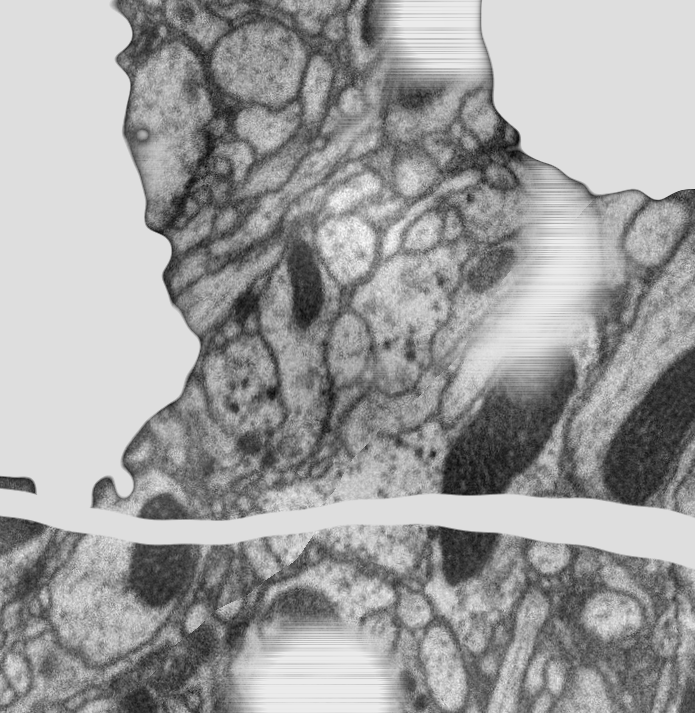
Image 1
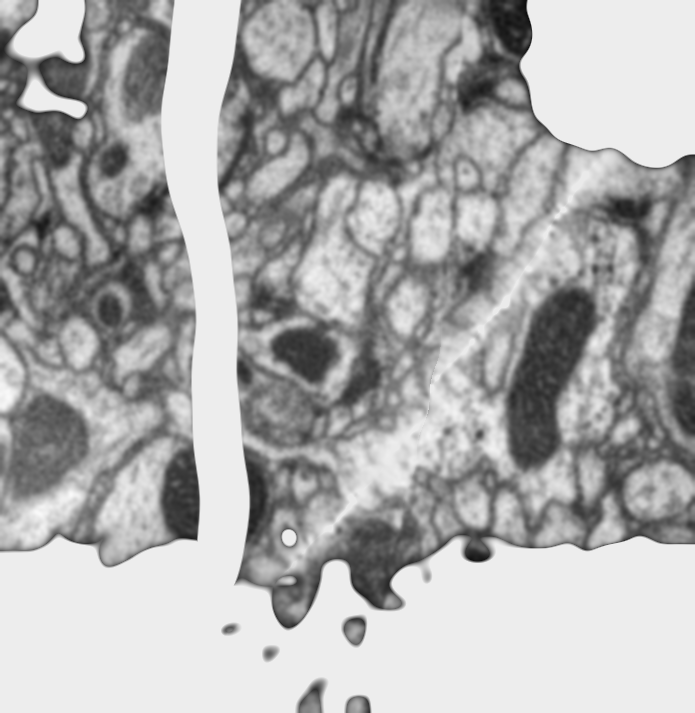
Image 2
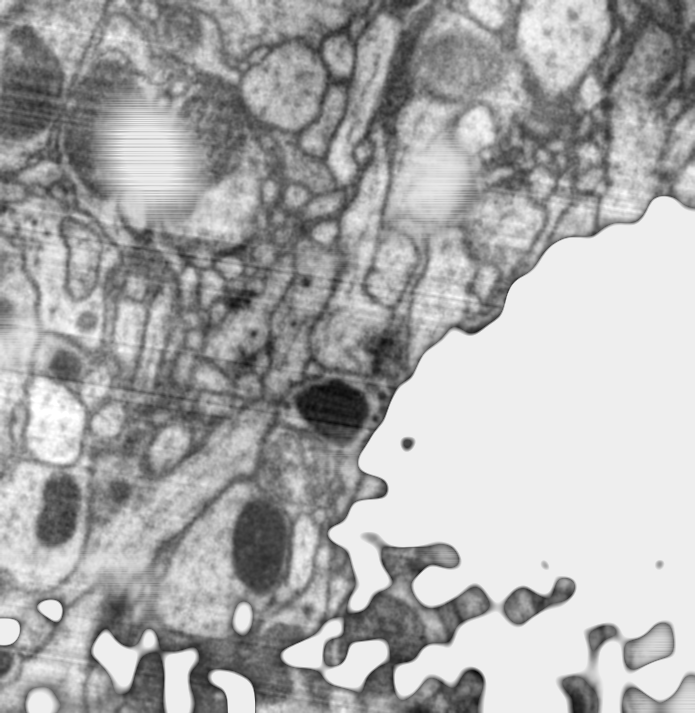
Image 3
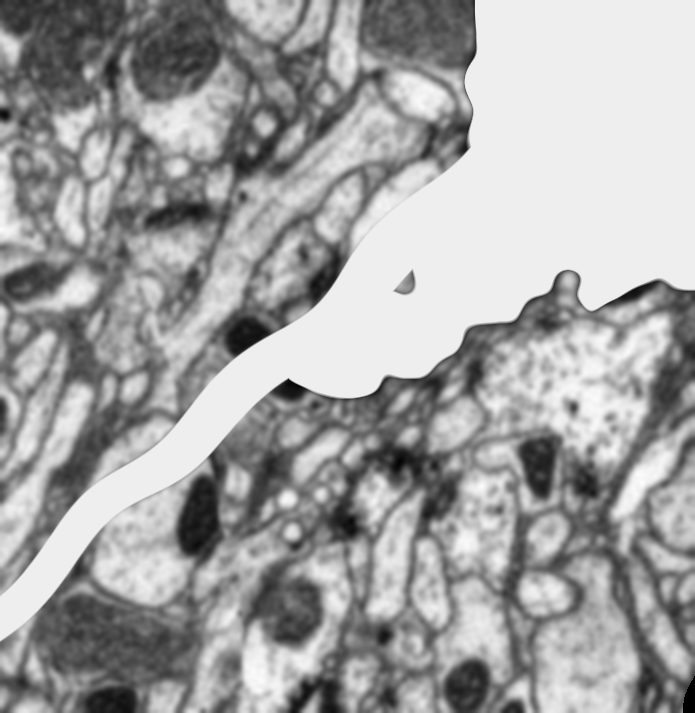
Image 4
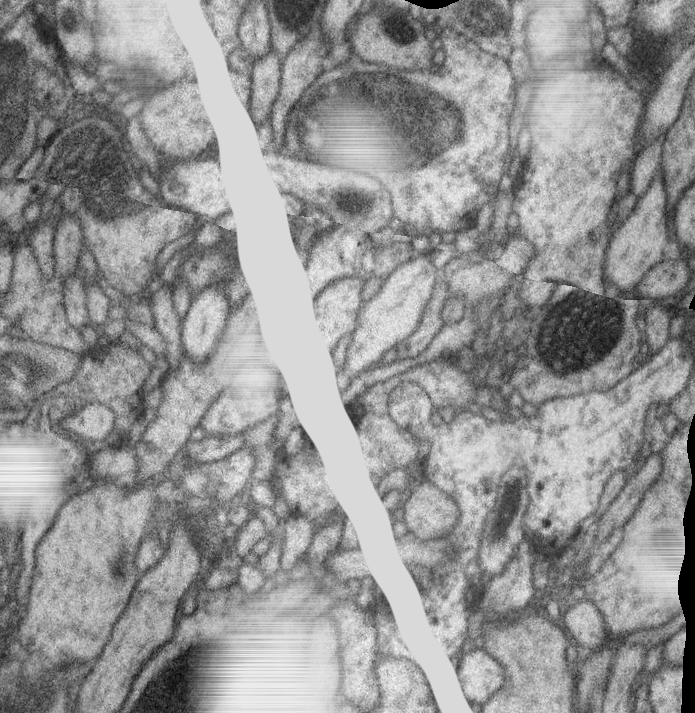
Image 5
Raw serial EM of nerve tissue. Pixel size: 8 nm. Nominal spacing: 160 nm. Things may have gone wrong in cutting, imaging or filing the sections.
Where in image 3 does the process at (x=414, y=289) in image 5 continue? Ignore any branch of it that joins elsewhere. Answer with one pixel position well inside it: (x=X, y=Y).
(x=443, y=297)

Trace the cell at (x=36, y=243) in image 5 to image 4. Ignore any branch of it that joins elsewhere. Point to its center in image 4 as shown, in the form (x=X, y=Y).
(x=102, y=192)

